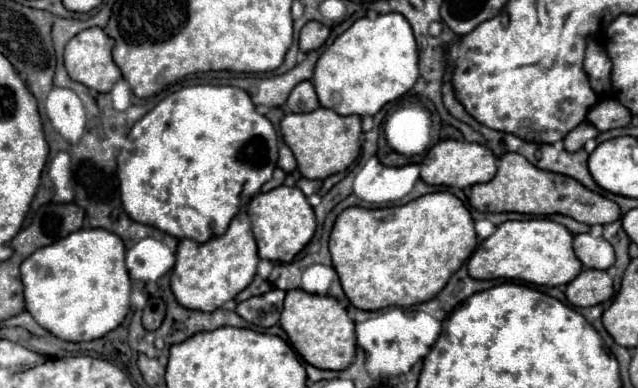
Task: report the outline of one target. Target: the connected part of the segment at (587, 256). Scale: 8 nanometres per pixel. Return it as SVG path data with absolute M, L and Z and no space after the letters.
M577 234L573 238L573 250L585 268L607 270L615 262L611 244L603 238L593 238L591 234Z

